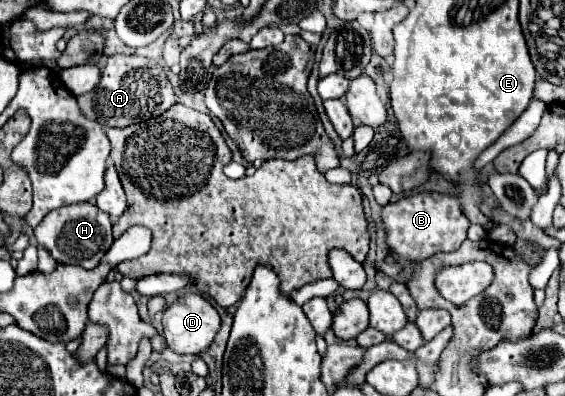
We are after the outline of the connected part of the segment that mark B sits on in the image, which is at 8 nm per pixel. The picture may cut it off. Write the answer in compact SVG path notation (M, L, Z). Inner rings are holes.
M416 192L412 196L390 202L382 208L380 220L386 232L386 244L394 256L404 262L416 264L438 252L452 252L464 240L468 232L468 218L462 214L458 198L438 192Z

